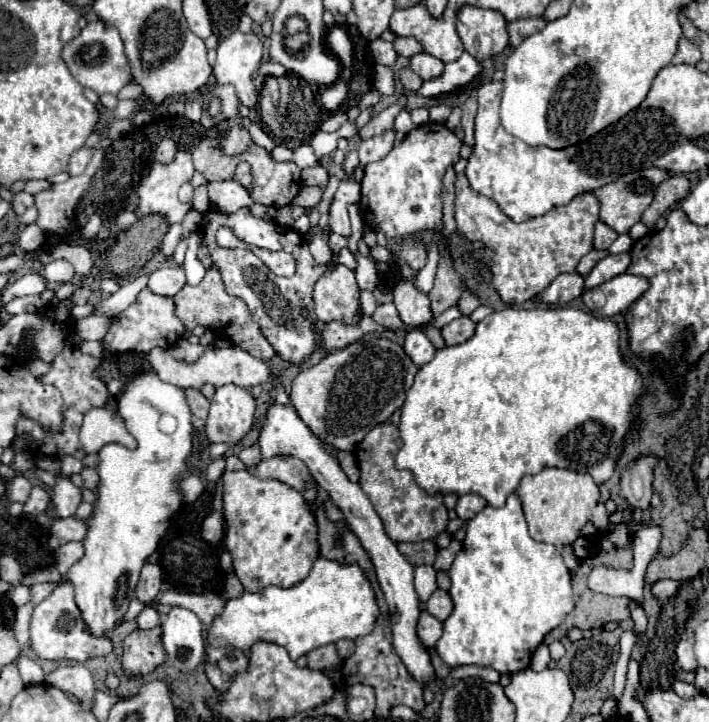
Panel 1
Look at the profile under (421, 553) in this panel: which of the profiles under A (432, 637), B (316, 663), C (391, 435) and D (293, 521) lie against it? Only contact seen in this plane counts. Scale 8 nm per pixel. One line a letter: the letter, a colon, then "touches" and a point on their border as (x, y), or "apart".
A: apart
B: apart
C: touches (416, 541)
D: apart

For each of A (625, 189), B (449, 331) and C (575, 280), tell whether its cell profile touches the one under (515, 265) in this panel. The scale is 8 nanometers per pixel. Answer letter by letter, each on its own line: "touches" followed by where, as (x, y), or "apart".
A: touches (598, 204)
B: apart
C: touches (552, 280)

